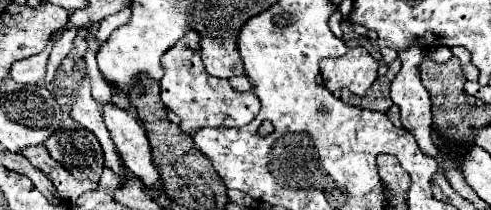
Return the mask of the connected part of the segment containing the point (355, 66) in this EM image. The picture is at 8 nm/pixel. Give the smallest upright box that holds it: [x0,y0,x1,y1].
[321,47,379,97]

